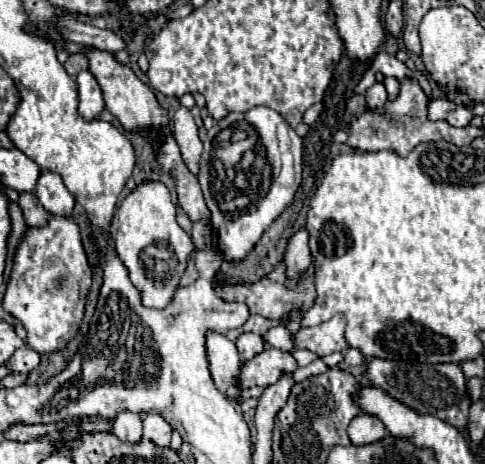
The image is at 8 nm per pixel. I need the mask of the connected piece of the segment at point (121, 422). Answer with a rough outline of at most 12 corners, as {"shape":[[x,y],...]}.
{"shape":[[135,413],[113,419],[113,435],[127,445],[141,441],[143,425]]}

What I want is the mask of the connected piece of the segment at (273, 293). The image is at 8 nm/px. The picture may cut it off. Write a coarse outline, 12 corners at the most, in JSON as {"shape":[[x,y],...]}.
{"shape":[[285,263],[257,283],[215,273],[217,297],[279,319],[315,303],[315,265],[287,287]]}

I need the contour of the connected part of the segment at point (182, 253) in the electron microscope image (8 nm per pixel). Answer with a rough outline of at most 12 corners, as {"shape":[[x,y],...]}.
{"shape":[[161,181],[117,209],[115,249],[163,309],[195,249]]}

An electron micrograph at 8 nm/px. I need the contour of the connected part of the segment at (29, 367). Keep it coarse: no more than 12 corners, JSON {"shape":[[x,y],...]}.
{"shape":[[27,347],[7,361],[11,375],[31,373],[39,355]]}

